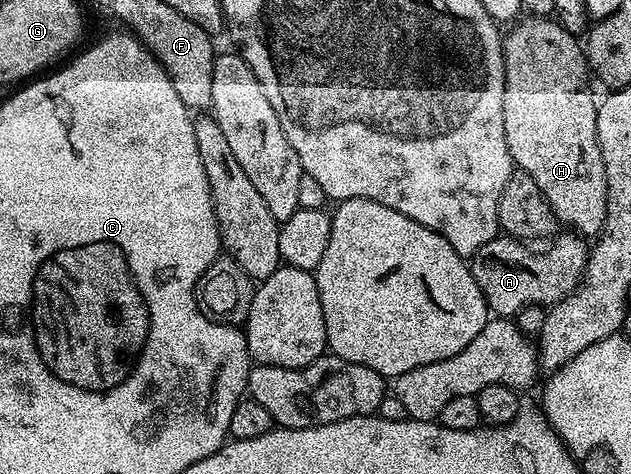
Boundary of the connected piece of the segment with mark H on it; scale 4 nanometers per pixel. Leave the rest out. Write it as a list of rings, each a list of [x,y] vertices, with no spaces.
[[[528,17],[525,20],[525,23],[517,22],[511,28],[513,31],[509,35],[507,32],[503,40],[506,145],[510,149],[513,164],[534,177],[538,189],[542,189],[542,197],[546,197],[557,220],[581,237],[595,237],[606,221],[608,190],[602,149],[598,149],[598,99],[592,96],[592,87],[588,84],[590,68],[586,51],[581,40],[571,35],[559,21],[548,17]]]

